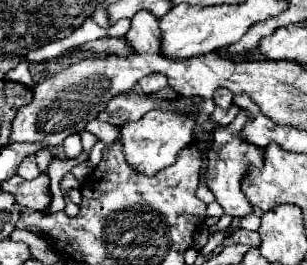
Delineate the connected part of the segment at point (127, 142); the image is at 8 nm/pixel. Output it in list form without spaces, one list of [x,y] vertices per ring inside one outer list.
[[[181,97],[179,101],[175,101],[171,111],[149,111],[143,119],[123,125],[121,143],[123,143],[125,161],[131,165],[131,169],[143,175],[155,175],[161,169],[169,167],[175,161],[177,153],[193,141],[193,123],[187,109],[195,109],[195,107],[199,109],[201,103],[195,103],[195,99]]]

